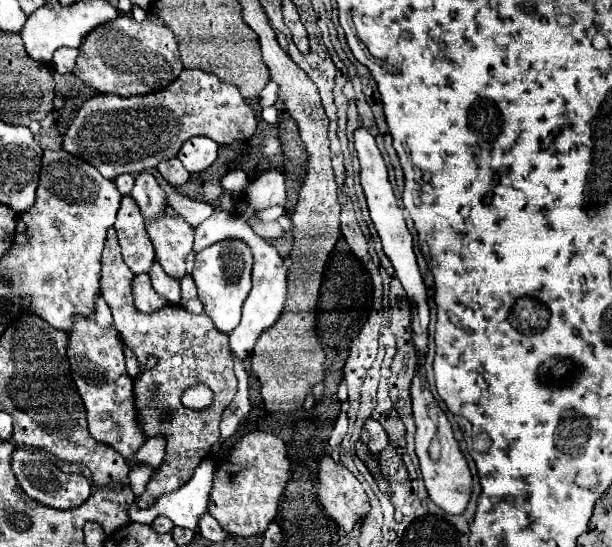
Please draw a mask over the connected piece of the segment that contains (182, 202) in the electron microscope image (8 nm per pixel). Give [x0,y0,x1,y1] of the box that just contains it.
[153,170,213,228]

